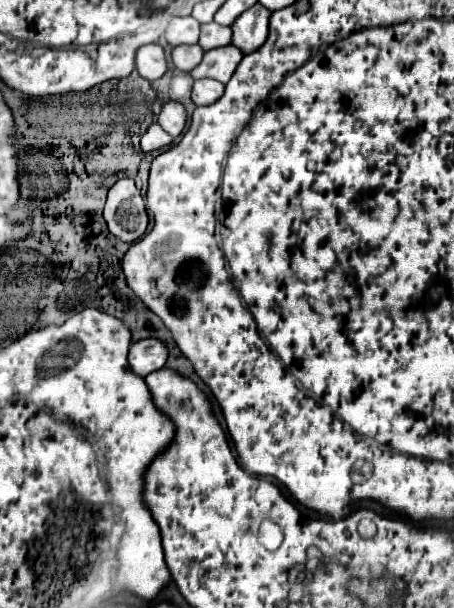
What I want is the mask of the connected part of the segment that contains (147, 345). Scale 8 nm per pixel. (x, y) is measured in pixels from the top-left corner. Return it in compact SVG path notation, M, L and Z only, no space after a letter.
M156 337L136 341L130 347L130 355L128 355L132 371L140 377L146 377L148 373L162 369L166 359L168 359L168 347L164 341Z

